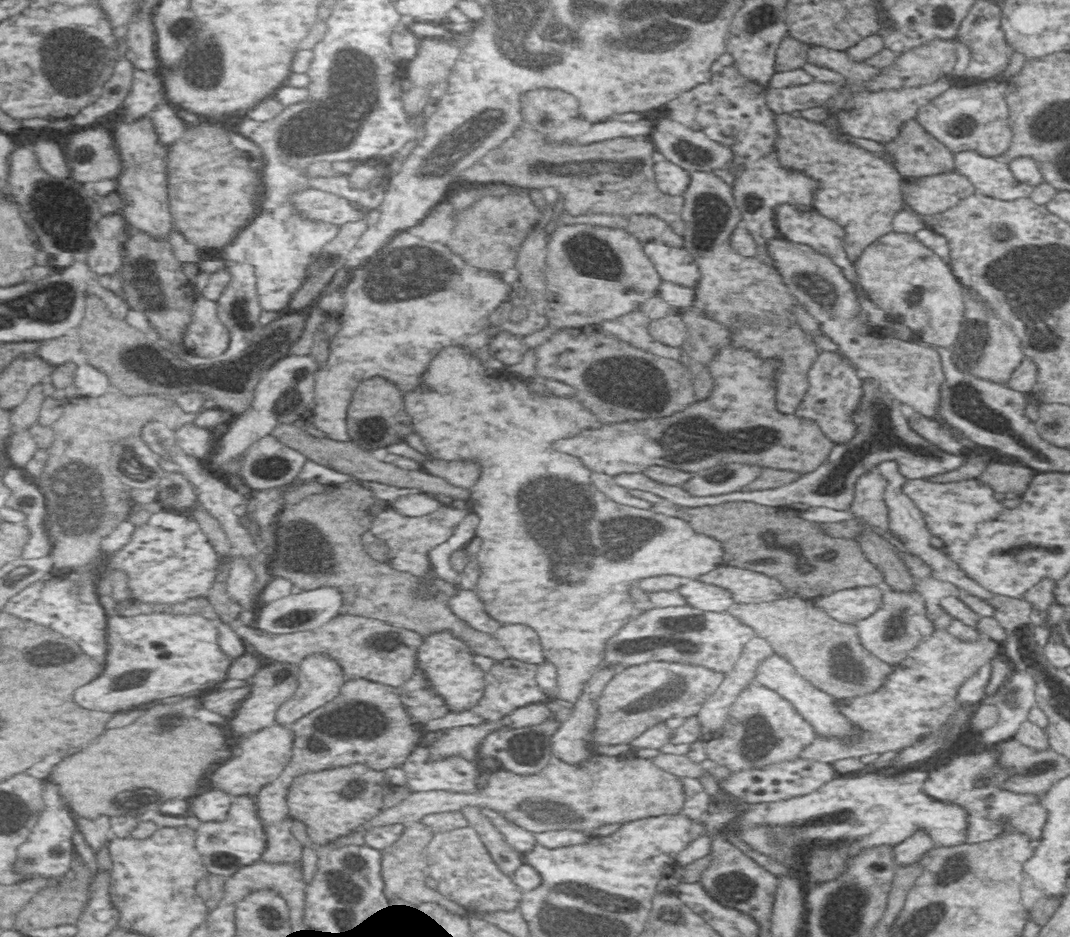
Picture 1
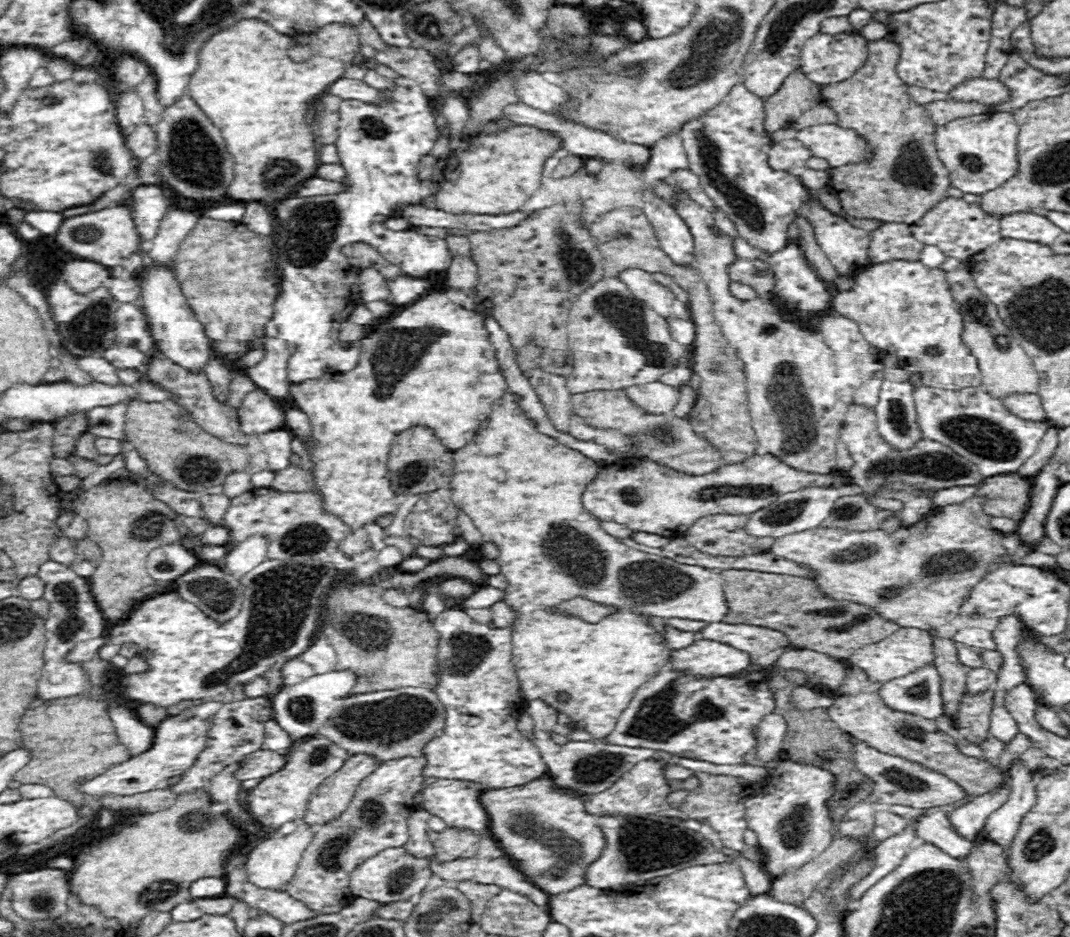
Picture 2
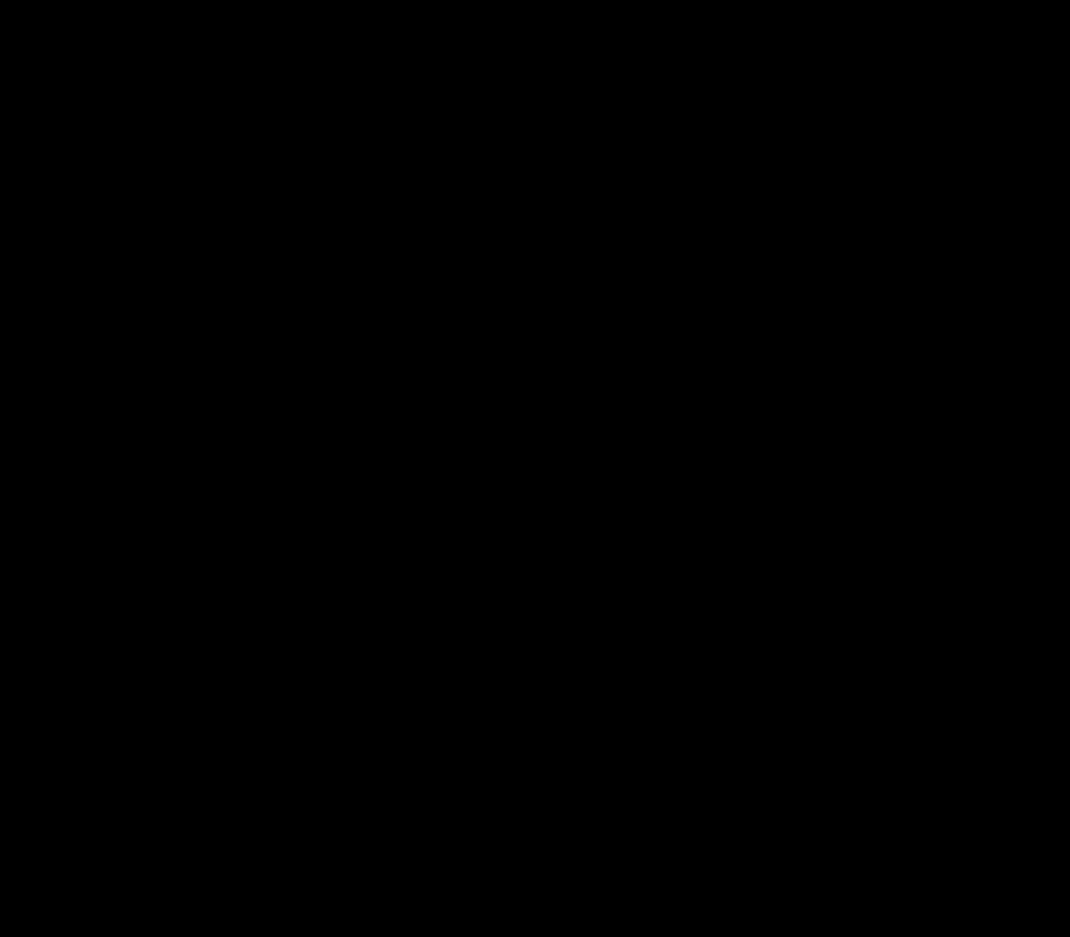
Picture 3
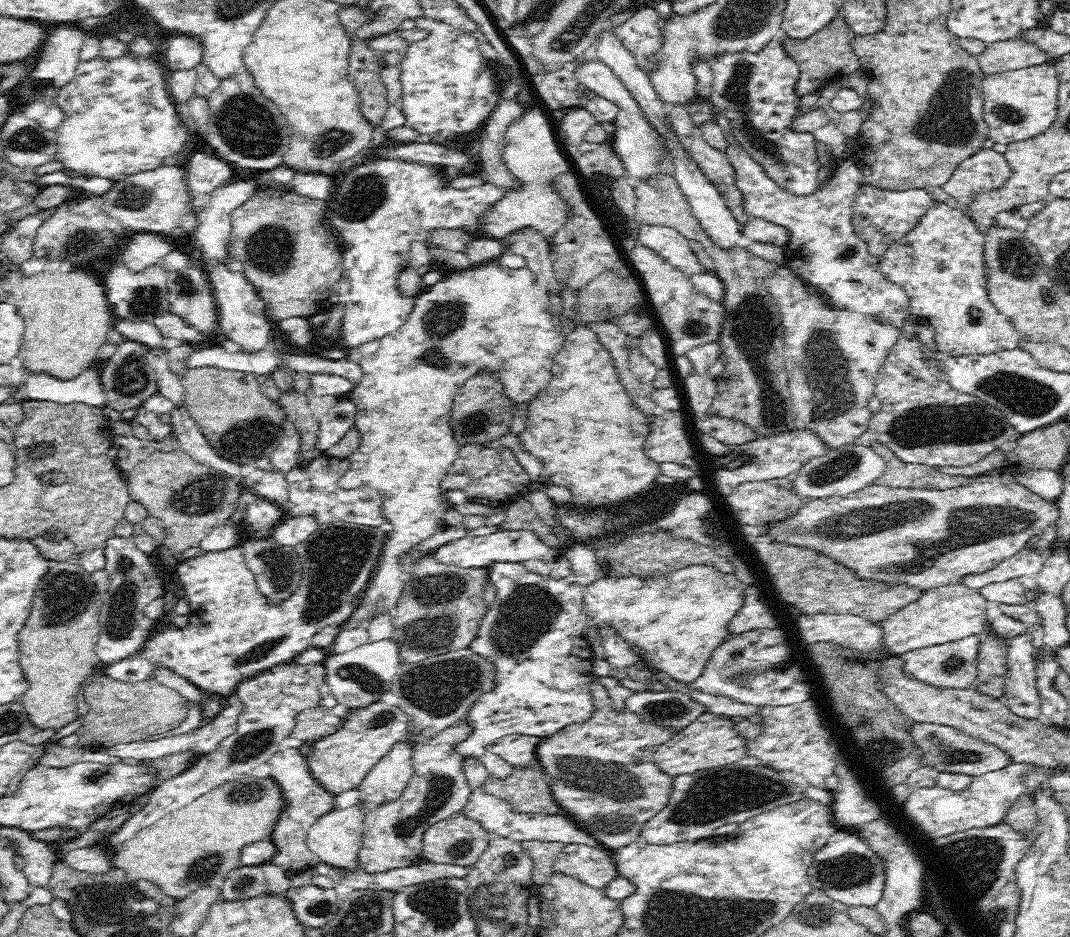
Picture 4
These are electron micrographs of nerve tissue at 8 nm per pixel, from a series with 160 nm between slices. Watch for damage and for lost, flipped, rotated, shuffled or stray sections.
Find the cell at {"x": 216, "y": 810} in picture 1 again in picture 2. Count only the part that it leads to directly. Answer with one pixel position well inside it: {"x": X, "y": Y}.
{"x": 281, "y": 906}

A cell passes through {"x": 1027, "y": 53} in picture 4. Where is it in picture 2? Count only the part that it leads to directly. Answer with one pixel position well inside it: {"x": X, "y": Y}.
{"x": 941, "y": 112}

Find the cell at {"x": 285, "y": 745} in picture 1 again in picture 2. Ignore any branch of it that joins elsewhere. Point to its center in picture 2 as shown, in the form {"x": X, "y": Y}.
{"x": 273, "y": 865}

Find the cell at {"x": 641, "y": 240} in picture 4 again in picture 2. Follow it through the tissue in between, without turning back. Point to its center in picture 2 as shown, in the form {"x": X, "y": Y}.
{"x": 647, "y": 289}

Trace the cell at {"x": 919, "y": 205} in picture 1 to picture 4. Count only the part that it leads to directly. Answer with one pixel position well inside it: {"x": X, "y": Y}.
{"x": 985, "y": 172}

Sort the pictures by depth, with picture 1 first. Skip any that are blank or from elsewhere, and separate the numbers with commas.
1, 2, 4

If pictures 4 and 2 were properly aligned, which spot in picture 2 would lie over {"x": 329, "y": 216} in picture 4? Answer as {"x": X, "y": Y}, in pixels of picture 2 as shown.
{"x": 274, "y": 258}

